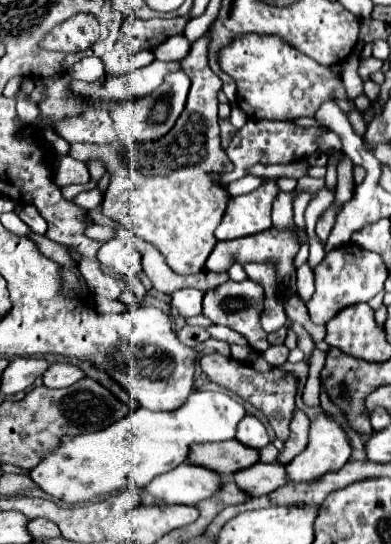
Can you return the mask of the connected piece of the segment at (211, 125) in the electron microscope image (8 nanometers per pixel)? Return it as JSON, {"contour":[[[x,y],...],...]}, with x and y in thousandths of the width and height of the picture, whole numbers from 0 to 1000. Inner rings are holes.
{"contour":[[[532,66],[506,70],[481,103],[460,110],[491,158],[465,213],[414,257],[338,268],[312,268],[302,261],[271,268],[184,265],[174,279],[210,298],[230,290],[256,290],[266,298],[286,316],[286,331],[266,357],[261,393],[384,445],[460,507],[517,500],[558,445],[547,419],[563,412],[583,357],[558,335],[532,327],[532,316],[583,316],[598,309],[578,279],[563,272],[552,173],[568,162],[568,147],[532,121],[527,81]]]}

